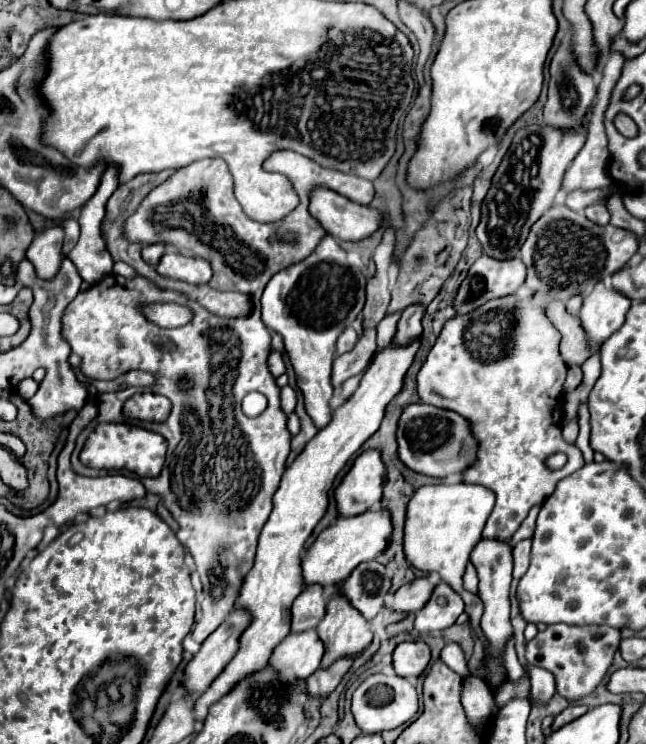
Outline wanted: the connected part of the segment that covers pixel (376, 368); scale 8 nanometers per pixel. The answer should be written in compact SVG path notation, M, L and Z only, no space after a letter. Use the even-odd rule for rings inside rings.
M419 341L415 343L409 343L405 347L387 347L385 351L377 353L367 369L367 373L363 375L361 383L359 383L359 389L355 391L355 395L351 399L347 399L331 417L331 423L327 427L323 427L303 449L303 453L287 467L287 471L283 473L283 479L281 479L281 485L279 489L275 491L273 495L273 511L259 535L259 545L257 545L257 557L255 557L255 565L253 569L249 571L249 575L245 577L245 583L243 583L243 589L241 589L241 595L235 603L235 607L245 607L251 615L253 615L253 621L251 625L245 629L245 633L241 635L241 649L237 651L237 655L231 659L231 663L221 671L221 675L211 683L211 687L195 701L195 719L197 721L203 721L205 715L207 715L207 709L211 703L219 701L221 695L229 693L231 687L235 687L239 683L239 679L247 677L249 673L253 671L259 671L263 669L267 663L269 663L269 657L271 657L271 651L285 639L287 633L291 633L291 603L293 599L303 591L303 575L301 575L301 555L305 551L305 541L307 537L313 533L315 525L321 521L321 517L325 515L327 511L327 491L331 489L337 473L345 467L345 463L357 453L357 449L365 443L365 439L369 439L369 435L379 429L381 425L381 419L383 419L383 413L385 413L385 407L387 403L395 397L395 393L401 391L401 383L403 383L403 377L407 373L407 369L411 367L413 363L413 357L419 349Z

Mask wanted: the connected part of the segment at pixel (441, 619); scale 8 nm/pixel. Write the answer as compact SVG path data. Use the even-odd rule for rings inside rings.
M439 583L433 591L433 597L415 617L415 629L421 633L443 631L451 627L457 617L463 613L465 605L461 595L447 583Z

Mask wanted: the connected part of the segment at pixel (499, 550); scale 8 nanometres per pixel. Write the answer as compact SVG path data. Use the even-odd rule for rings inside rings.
M481 539L473 553L471 553L471 563L477 569L479 575L479 597L485 605L483 617L481 617L481 629L485 637L489 639L489 655L485 657L485 667L487 667L487 683L495 691L503 681L505 681L505 669L503 669L503 645L513 633L513 627L509 623L509 589L511 589L511 571L513 571L513 547L509 541L493 541L493 539Z

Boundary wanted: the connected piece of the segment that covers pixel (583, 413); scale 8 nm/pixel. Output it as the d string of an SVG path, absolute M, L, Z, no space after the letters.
M585 405L579 407L579 435L577 435L575 447L581 449L587 463L593 461L593 449L589 447L589 413L587 413Z

